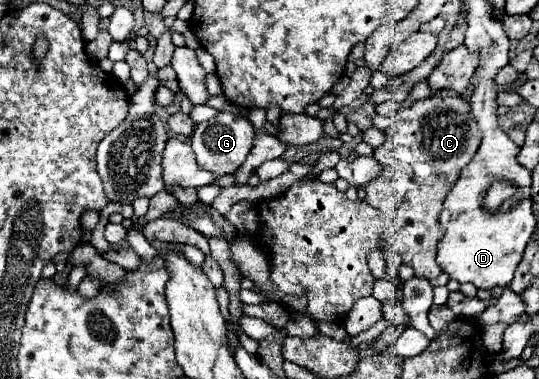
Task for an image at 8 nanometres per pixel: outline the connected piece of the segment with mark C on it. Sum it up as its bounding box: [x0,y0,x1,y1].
[365,94,481,286]

